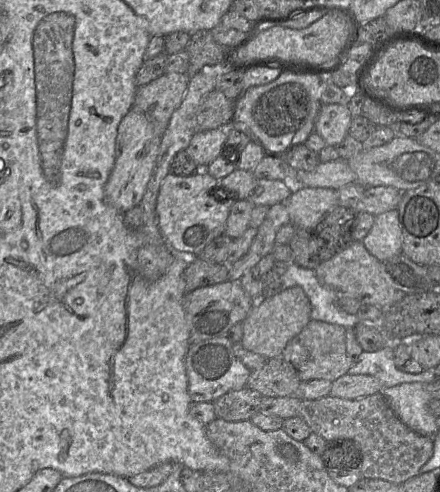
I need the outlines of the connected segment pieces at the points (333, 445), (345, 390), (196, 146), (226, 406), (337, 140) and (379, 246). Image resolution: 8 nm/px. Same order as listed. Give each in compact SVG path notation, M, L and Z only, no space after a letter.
M339 439L328 442L321 458L327 470L359 470L362 452L354 440Z
M347 373L332 382L330 395L352 400L380 393L382 389L382 384L373 376Z
M227 128L195 132L186 151L200 168L206 168L222 151L227 152Z
M243 387L231 390L213 401L218 418L227 421L249 420L262 403L263 396L255 390Z
M322 104L314 133L320 135L326 145L337 147L348 135L352 118L347 104Z
M398 210L376 215L372 228L362 243L379 261L386 261L402 253L402 230Z

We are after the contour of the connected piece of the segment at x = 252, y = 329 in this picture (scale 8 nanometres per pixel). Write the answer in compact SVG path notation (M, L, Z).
M299 286L282 288L270 297L255 302L243 324L240 344L267 360L281 357L286 345L297 336L311 320L310 300Z

